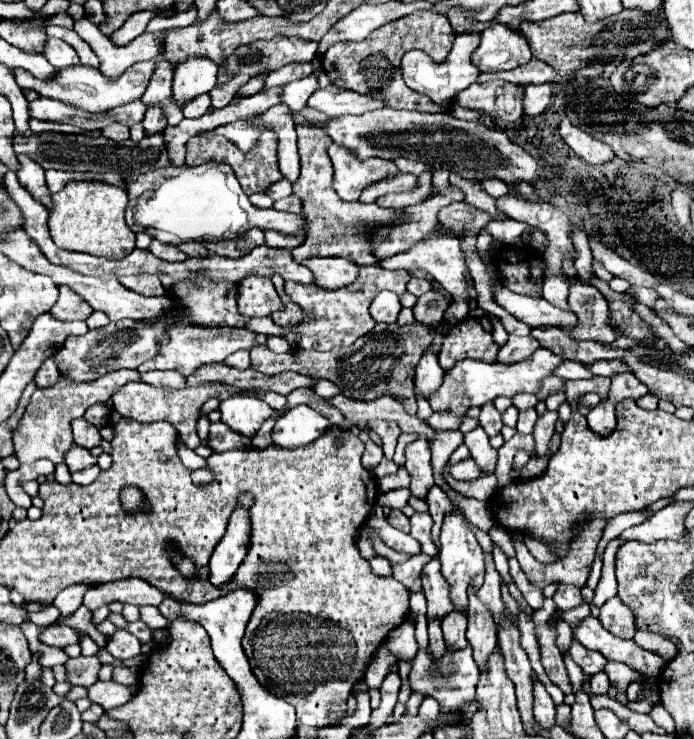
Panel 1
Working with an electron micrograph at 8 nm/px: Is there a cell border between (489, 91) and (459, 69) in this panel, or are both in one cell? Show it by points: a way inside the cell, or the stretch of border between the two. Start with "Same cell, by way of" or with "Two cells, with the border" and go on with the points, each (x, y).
Two cells, with the border (453, 99), (453, 97), (456, 97), (460, 92), (462, 92), (462, 90), (468, 89), (468, 86), (471, 86), (472, 84), (478, 82)

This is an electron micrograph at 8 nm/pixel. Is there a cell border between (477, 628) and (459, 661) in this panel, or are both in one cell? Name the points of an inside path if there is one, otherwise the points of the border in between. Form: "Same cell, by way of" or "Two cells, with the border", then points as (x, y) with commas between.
Two cells, with the border (469, 645), (472, 647), (473, 657), (476, 661), (476, 666), (478, 666), (478, 668), (481, 671)

